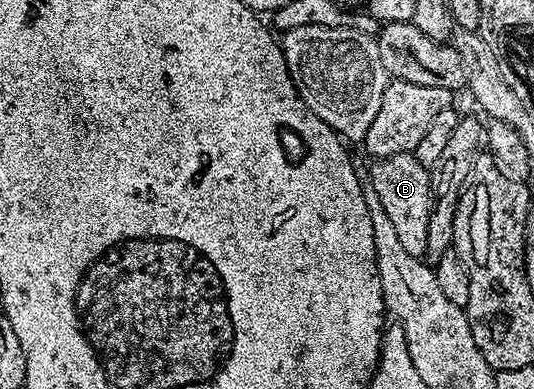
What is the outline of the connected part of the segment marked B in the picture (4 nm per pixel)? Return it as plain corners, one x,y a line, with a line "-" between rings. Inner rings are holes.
414,153
380,157
374,164
369,180
373,183
373,191
377,191
377,199
381,199
381,207
385,207
385,215
389,215
405,251
414,257
426,258
432,199
430,168
417,163

